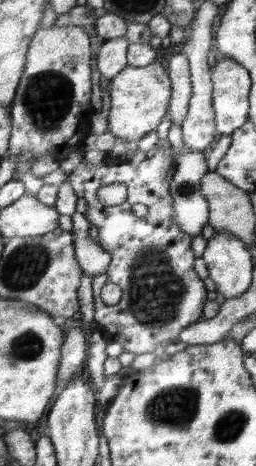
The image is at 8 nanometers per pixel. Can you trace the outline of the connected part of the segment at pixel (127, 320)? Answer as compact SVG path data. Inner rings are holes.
M168 137L158 139L156 145L158 152L140 162L138 166L130 164L110 165L110 162L101 164L84 164L82 161L69 174L69 181L78 198L86 198L87 209L83 215L98 228L97 243L106 249L111 256L108 266L103 273L95 276L92 281L94 292L95 315L94 321L103 332L104 338L109 342L119 342L125 351L136 354L152 352L152 340L168 342L176 340L186 327L202 319L204 302L206 302L206 288L200 280L199 273L195 271L194 253L191 249L191 236L182 232L173 215L173 200L170 196L170 185L175 168L166 156L170 156L170 142ZM124 183L127 186L127 199L118 206L104 206L98 200L99 188L108 184ZM134 204L145 204L148 207L146 216L139 218L132 213ZM106 282L114 282L122 288L122 298L118 304L108 305L101 300L101 291Z

